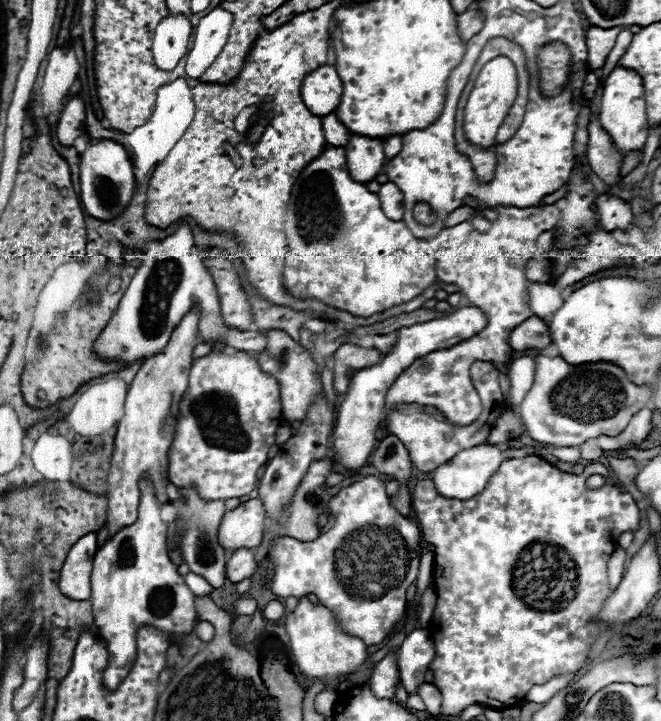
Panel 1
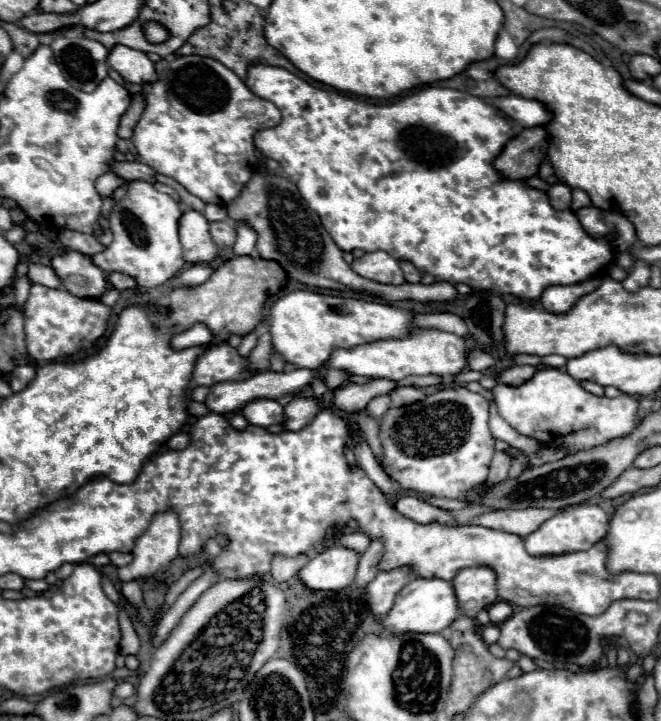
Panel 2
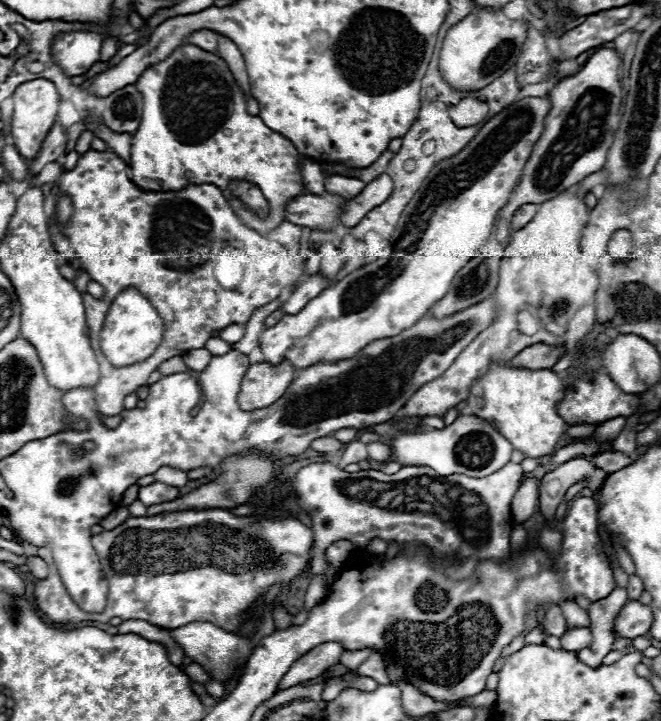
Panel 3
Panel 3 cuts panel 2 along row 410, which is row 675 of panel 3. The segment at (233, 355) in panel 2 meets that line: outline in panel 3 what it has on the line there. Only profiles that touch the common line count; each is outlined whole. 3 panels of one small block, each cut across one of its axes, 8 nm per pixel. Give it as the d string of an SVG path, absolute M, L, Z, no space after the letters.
M192 663L187 666L184 672L191 678L191 680L201 683L202 685L206 684L210 677L203 667L197 663Z

